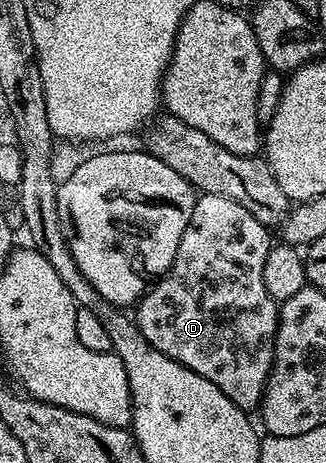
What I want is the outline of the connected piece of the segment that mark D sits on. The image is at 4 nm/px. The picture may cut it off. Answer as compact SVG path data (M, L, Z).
M198 194L172 265L152 284L151 290L141 296L135 307L137 328L152 347L199 373L199 377L207 377L207 381L214 383L246 413L256 412L261 406L273 368L273 342L277 340L279 303L267 293L267 285L263 283L263 265L267 265L271 246L269 235L270 228L255 221L243 205L228 197Z

